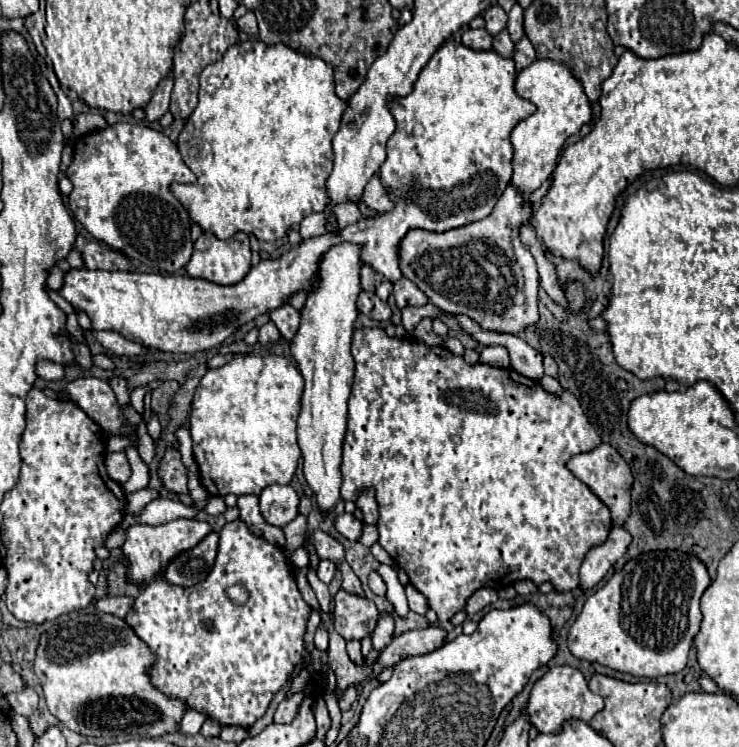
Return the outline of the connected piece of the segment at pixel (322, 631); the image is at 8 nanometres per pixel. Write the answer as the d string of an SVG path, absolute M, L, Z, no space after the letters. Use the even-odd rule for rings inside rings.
M319 625L315 631L315 649L319 649L319 651L329 649L329 633L327 633L325 625Z

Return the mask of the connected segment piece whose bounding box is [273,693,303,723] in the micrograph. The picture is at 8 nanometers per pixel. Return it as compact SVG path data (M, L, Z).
M297 693L297 695L289 697L289 699L283 699L283 701L279 703L277 711L275 711L273 723L291 723L293 717L295 717L297 707L299 707L299 703L301 703L301 699L303 699L303 693Z

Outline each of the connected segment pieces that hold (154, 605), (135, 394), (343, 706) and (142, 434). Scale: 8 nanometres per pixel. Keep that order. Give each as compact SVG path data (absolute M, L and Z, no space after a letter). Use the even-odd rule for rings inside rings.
M241 519L227 523L219 535L219 553L203 583L197 583L195 587L179 587L165 579L157 579L141 589L125 621L155 655L155 661L149 667L149 679L157 691L169 699L183 701L187 709L201 711L221 725L249 729L265 715L273 695L287 685L293 669L299 663L303 663L305 669L311 667L313 653L307 651L303 643L311 607L303 601L295 573L279 545L255 535ZM233 585L247 589L247 603L237 605L227 597L227 589Z
M154 380L149 385L145 387L139 387L131 392L130 394L130 402L133 408L139 412L143 413L144 411L144 397L148 392L151 392L153 389L157 388L161 385L162 381Z
M355 686L349 687L339 699L339 707L342 712L351 708L353 702L357 698L357 688Z
M141 422L138 426L136 434L139 439L139 445L137 450L141 459L146 463L149 464L155 455L155 445L154 440L148 435L147 433L147 424L145 422Z

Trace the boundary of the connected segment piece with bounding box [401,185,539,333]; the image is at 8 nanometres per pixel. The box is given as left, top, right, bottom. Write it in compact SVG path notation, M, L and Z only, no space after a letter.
M509 185L487 219L443 235L409 231L403 239L401 271L441 311L471 315L473 319L505 319L505 333L521 331L539 319L539 273L533 255L519 239L523 223L533 223L533 207L525 193Z

